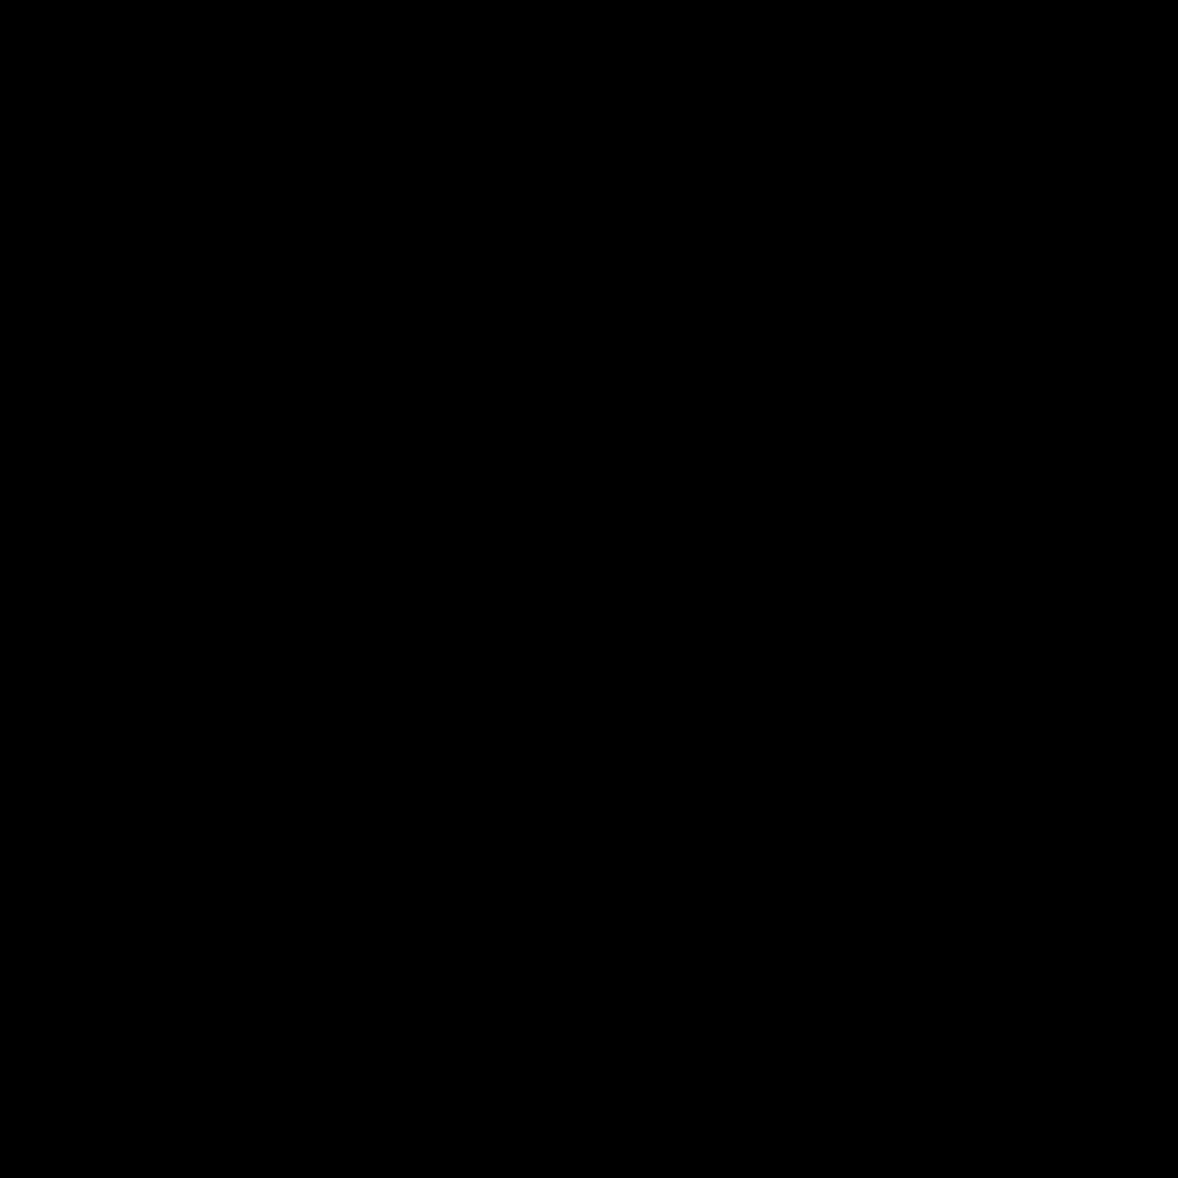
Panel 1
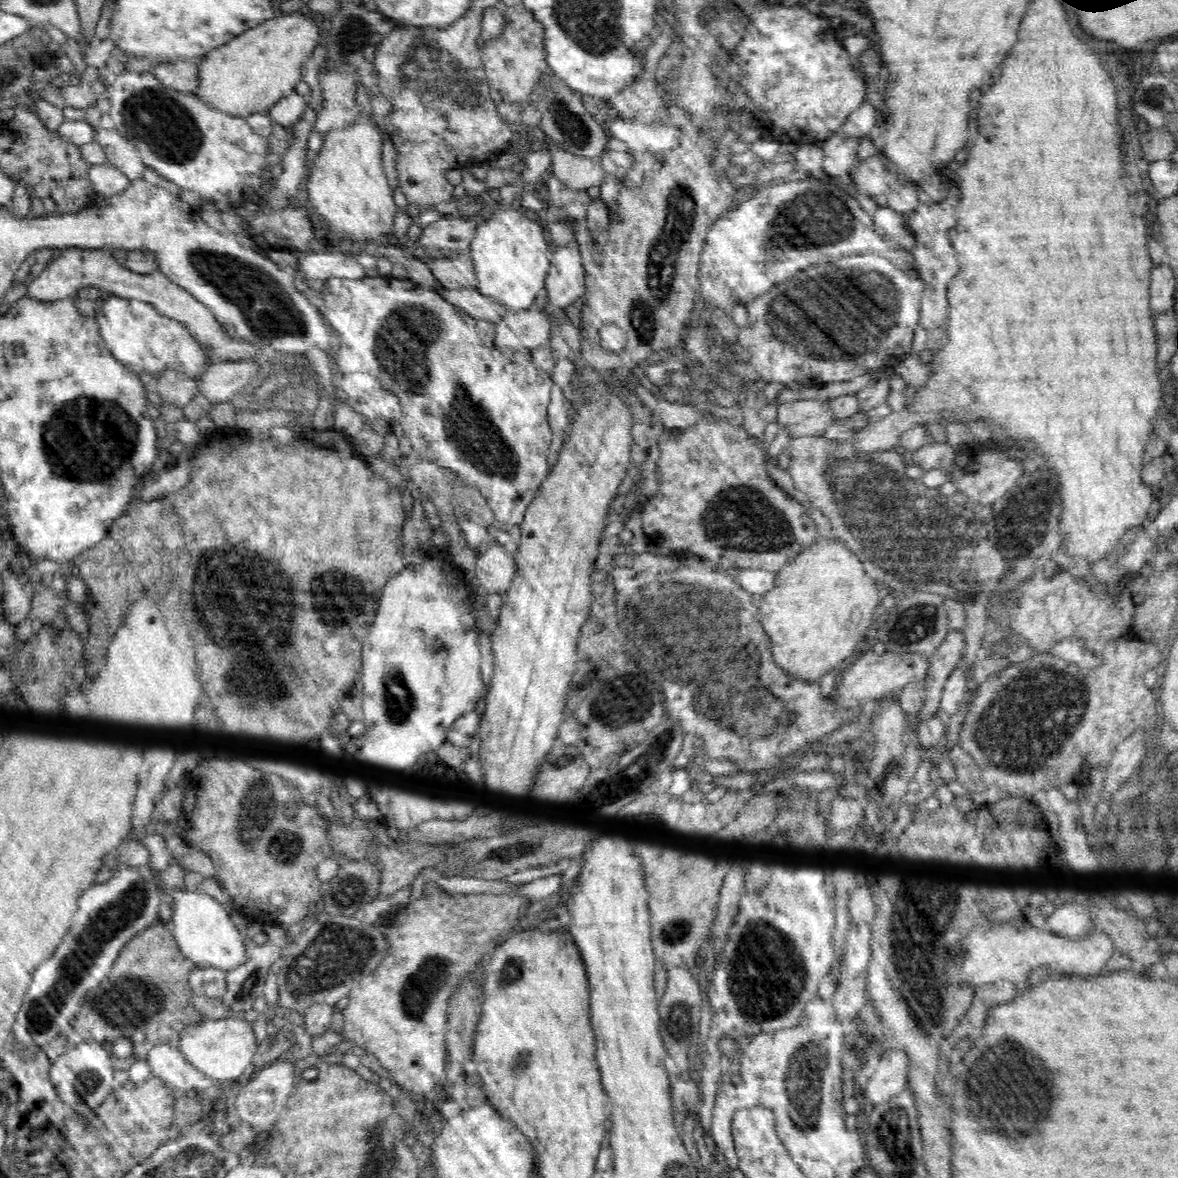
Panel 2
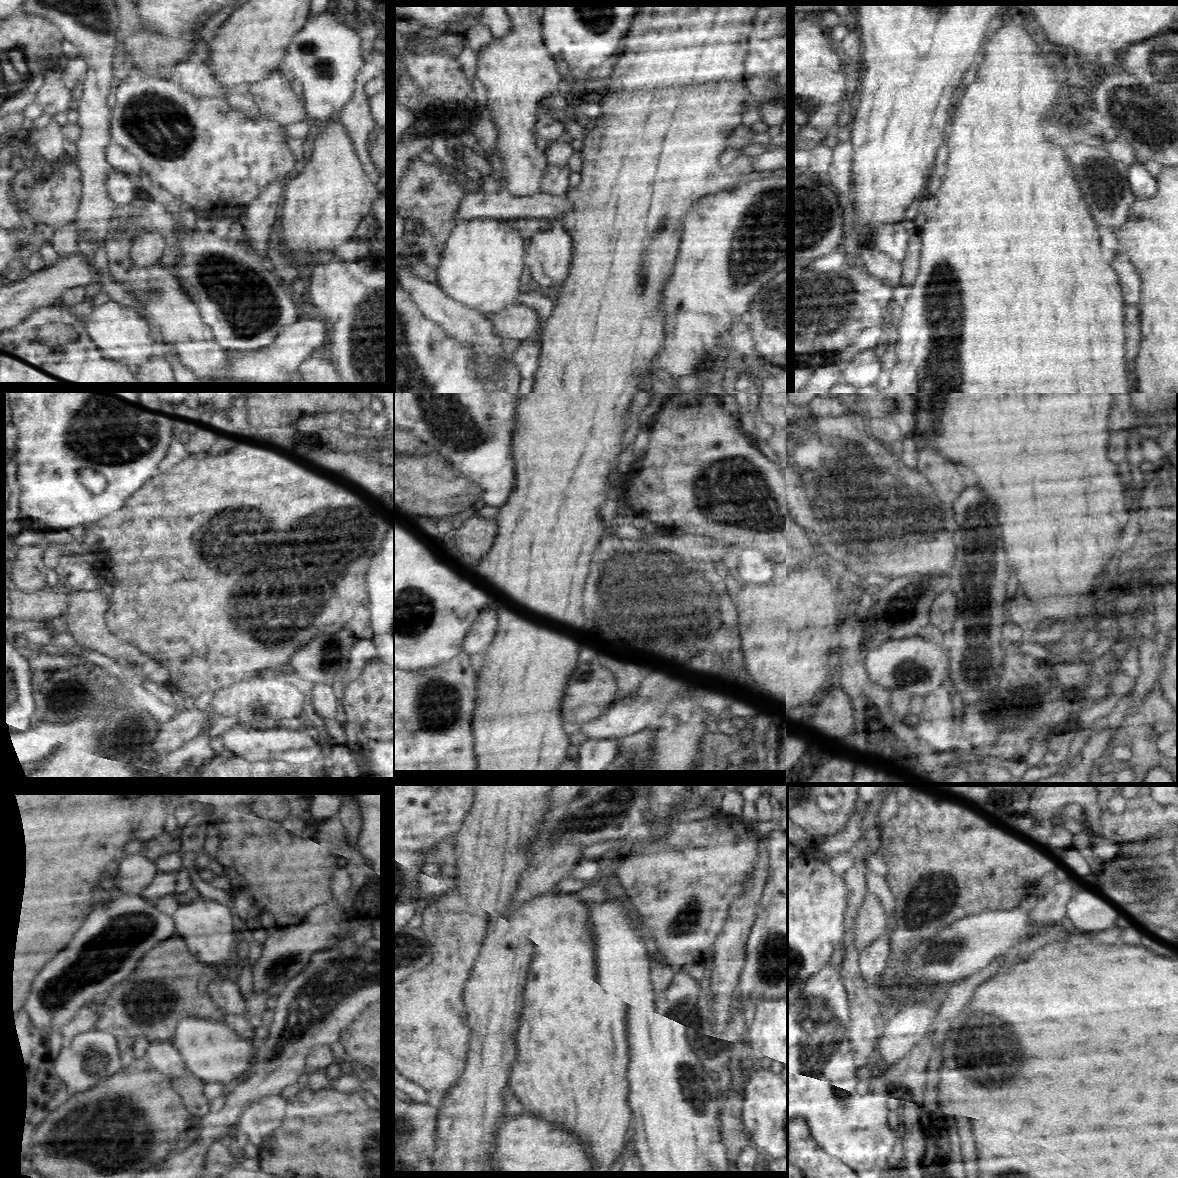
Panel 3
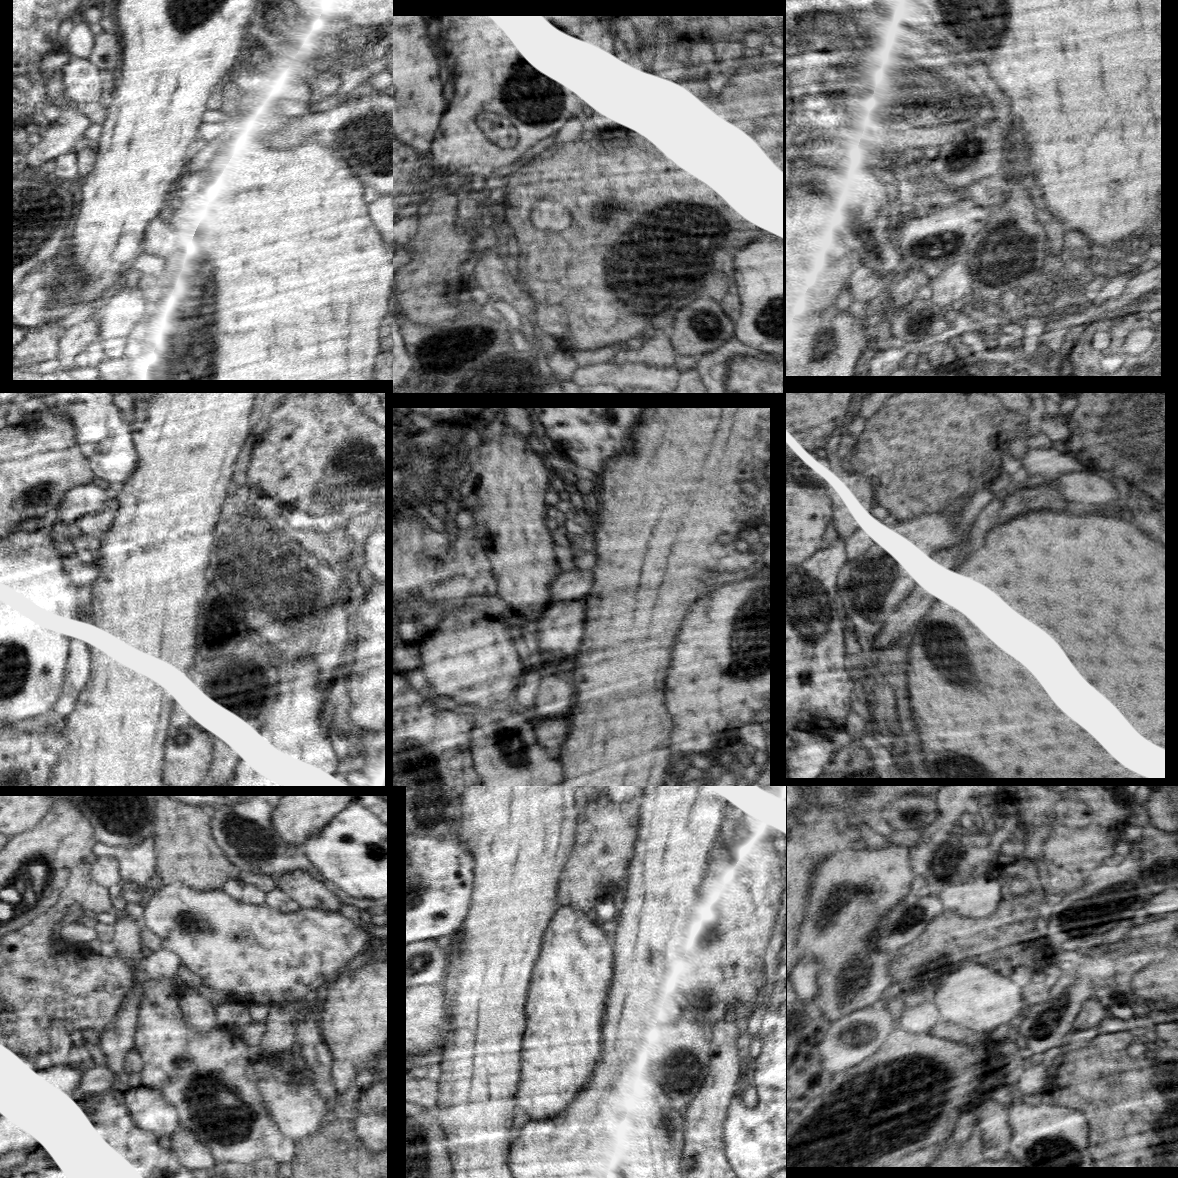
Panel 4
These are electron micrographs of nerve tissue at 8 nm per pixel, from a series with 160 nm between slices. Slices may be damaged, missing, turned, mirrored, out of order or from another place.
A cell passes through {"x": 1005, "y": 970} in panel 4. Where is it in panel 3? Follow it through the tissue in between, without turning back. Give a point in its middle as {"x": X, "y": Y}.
{"x": 168, "y": 983}

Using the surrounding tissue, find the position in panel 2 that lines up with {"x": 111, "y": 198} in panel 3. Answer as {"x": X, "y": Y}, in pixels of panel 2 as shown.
{"x": 117, "y": 193}

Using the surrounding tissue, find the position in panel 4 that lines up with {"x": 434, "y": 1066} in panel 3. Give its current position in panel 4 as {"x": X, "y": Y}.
{"x": 431, "y": 1080}

